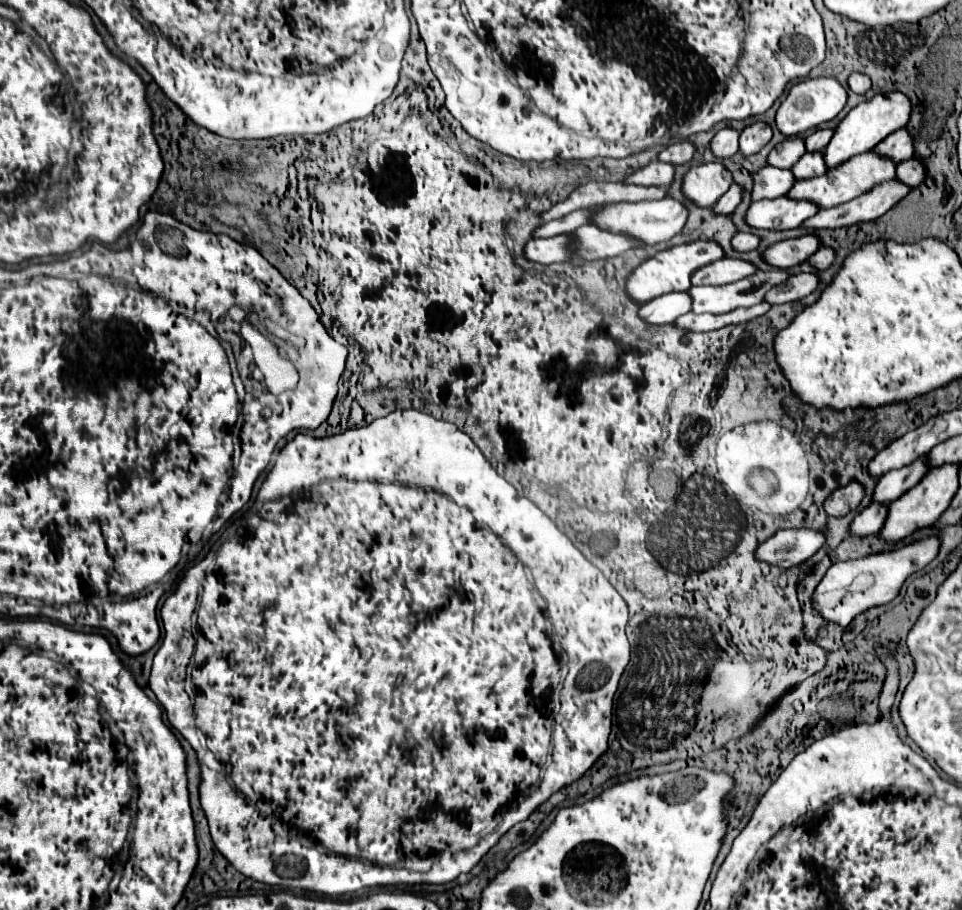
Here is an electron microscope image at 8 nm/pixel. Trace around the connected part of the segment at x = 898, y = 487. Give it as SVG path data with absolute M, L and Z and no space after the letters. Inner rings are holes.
M922 459L910 467L902 467L902 471L890 471L890 475L884 475L874 489L872 503L892 503L898 497L902 497L908 489L912 489L922 477L926 475L926 465Z

